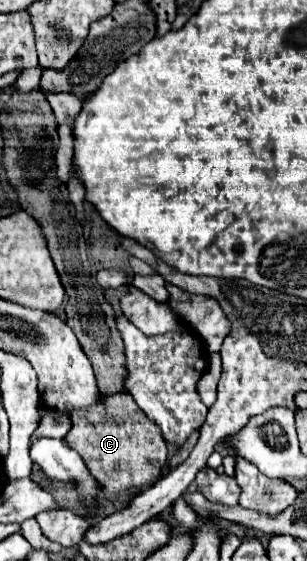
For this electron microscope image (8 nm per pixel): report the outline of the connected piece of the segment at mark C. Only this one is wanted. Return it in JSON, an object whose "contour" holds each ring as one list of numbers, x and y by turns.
{"contour":[[122,394,100,396,82,412,72,412,72,430,68,432,66,442,78,450,88,470,112,494,122,494,128,488,148,488,148,484,162,474,168,462,168,448,158,424,146,418,142,410]]}

